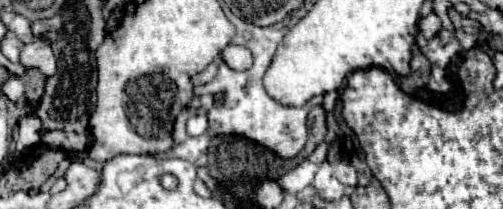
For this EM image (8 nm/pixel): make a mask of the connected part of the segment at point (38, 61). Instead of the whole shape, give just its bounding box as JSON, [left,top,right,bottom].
[21,38,57,76]

